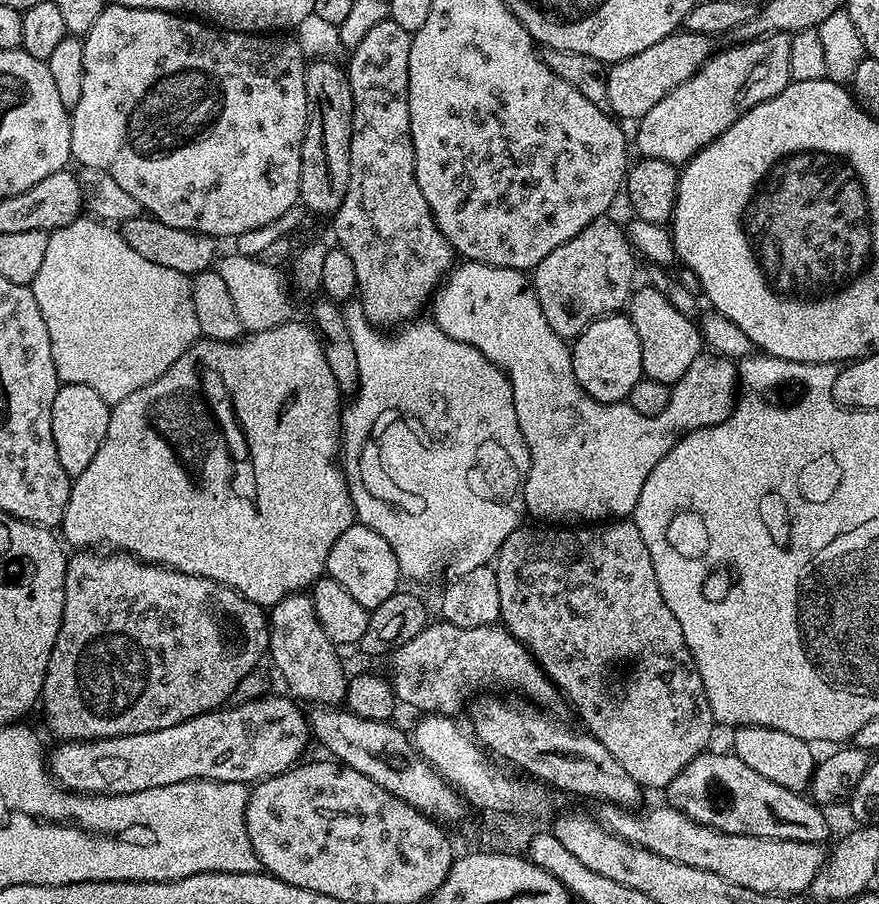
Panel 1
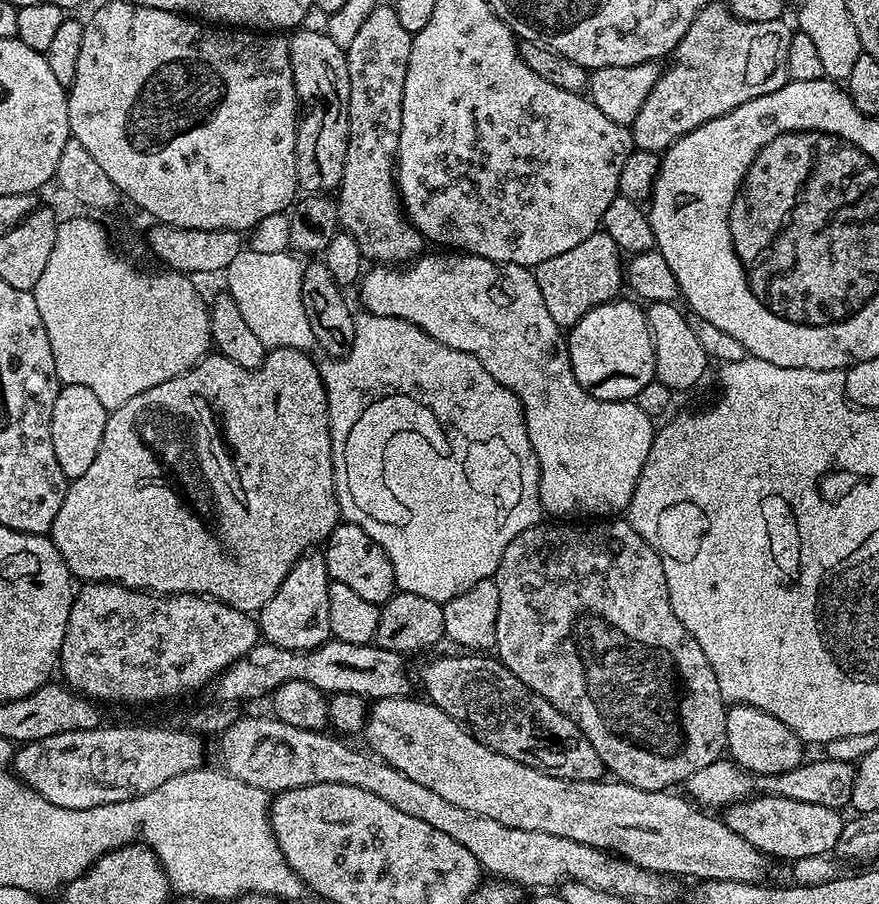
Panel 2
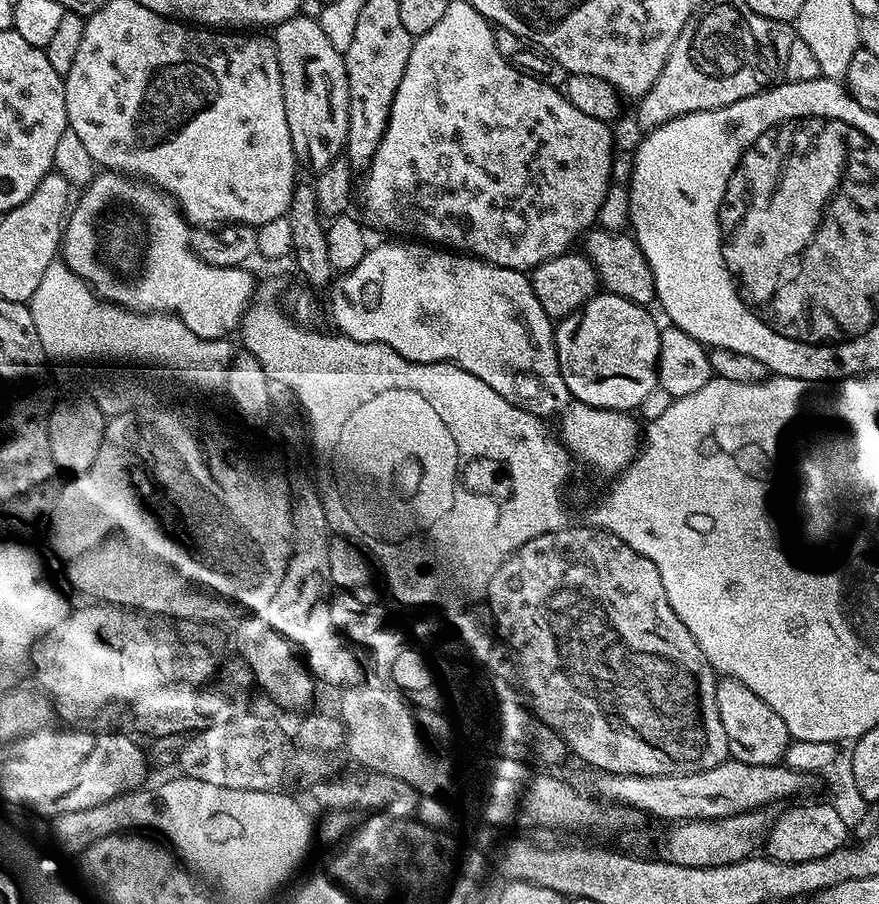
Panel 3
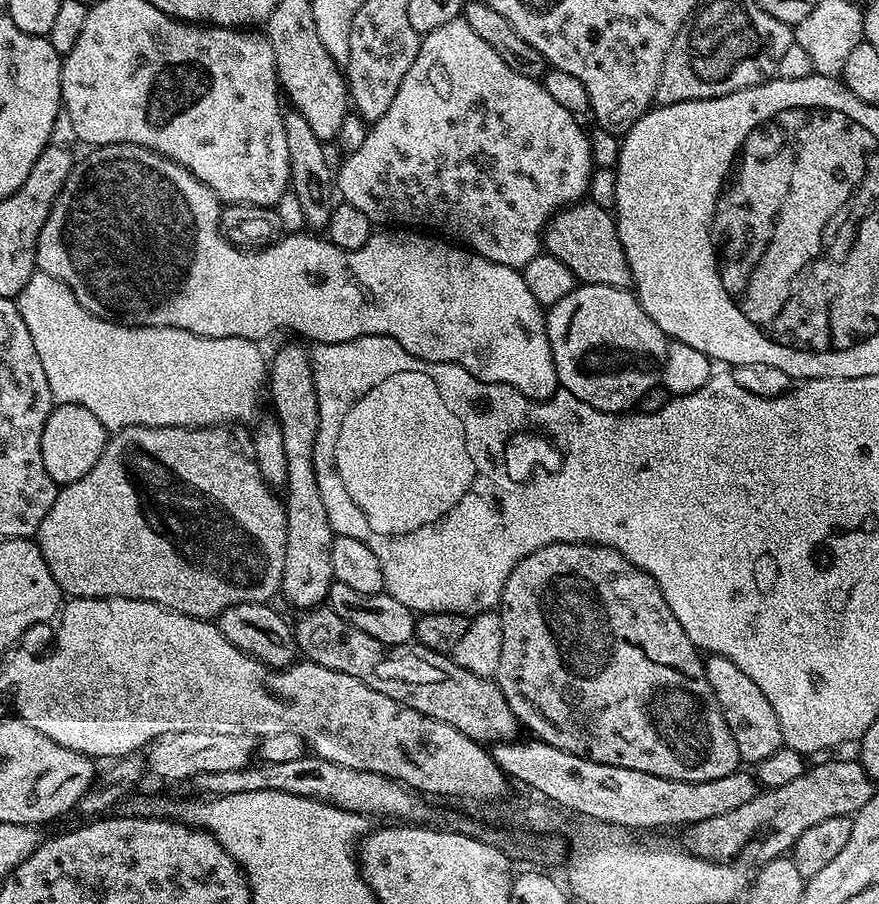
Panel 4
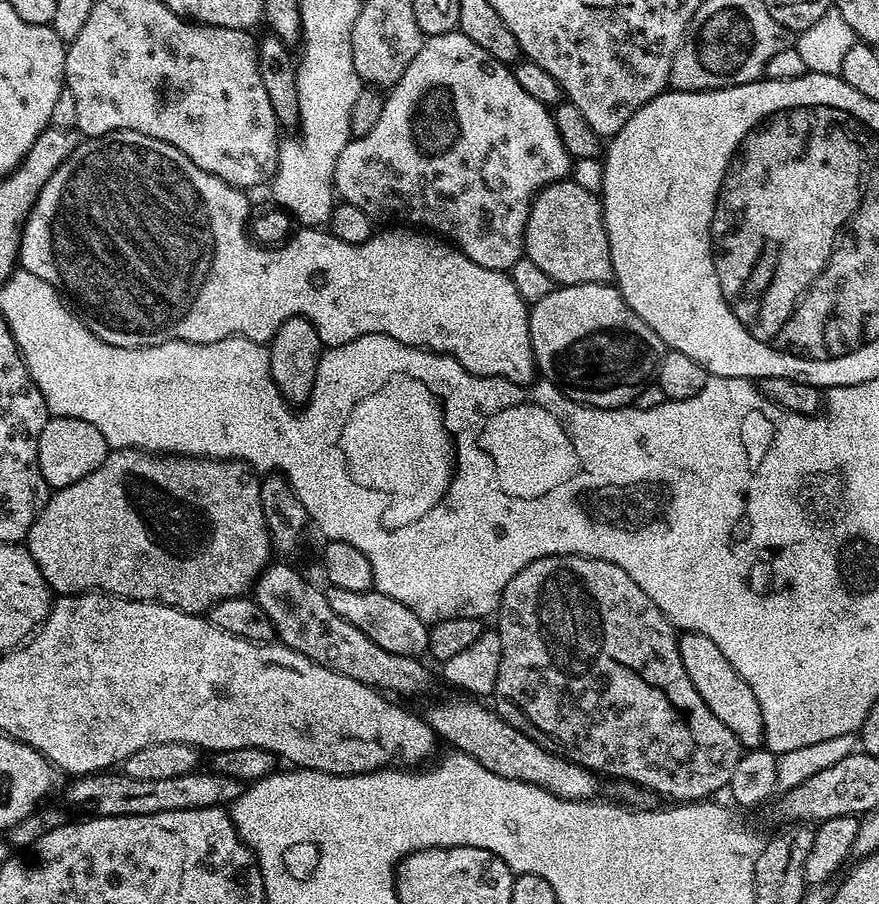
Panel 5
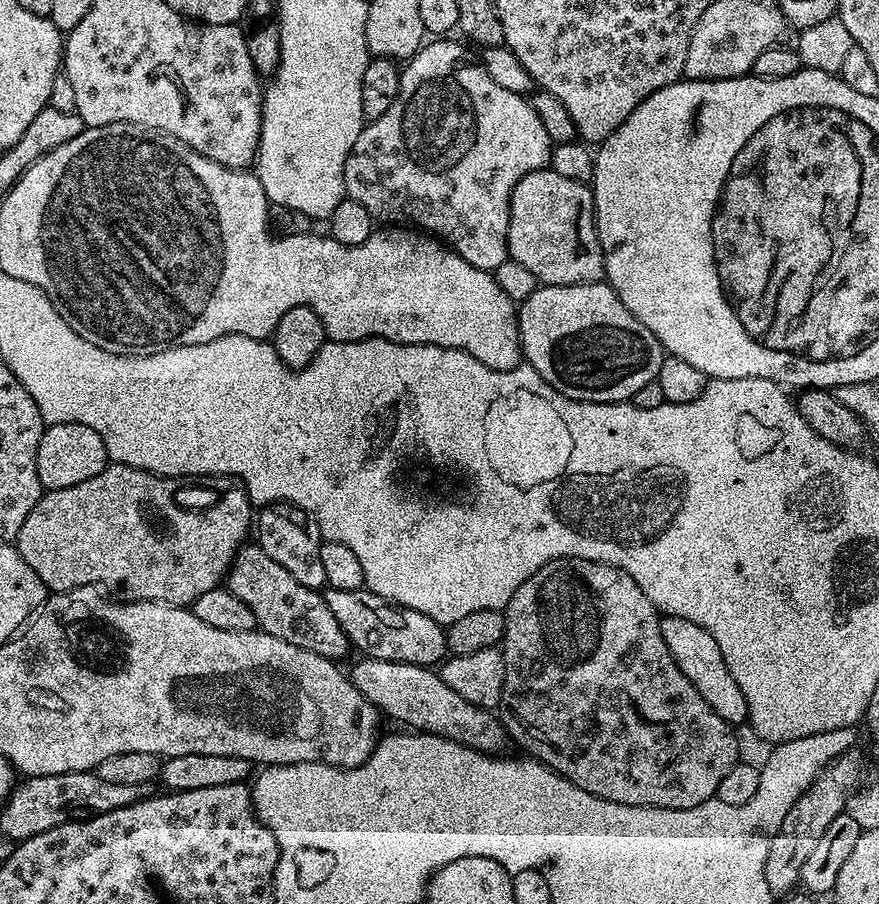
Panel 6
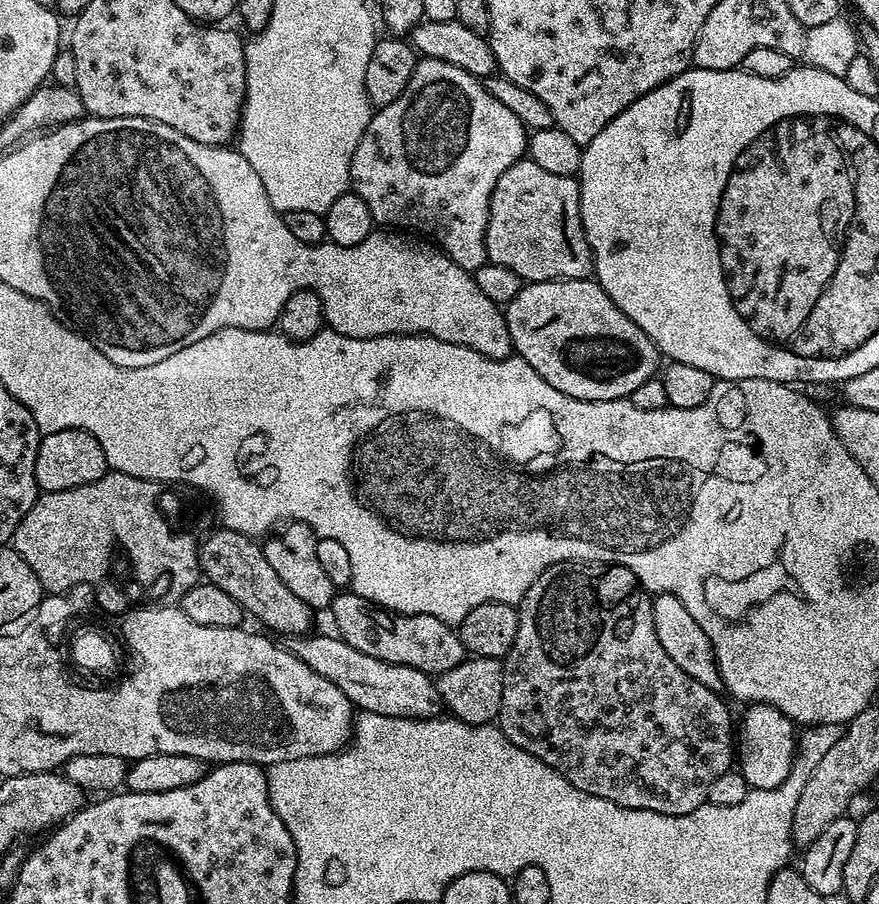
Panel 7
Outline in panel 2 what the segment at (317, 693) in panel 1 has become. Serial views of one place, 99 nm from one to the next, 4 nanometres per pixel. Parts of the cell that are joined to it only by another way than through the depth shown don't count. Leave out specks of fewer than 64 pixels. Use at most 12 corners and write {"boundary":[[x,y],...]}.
{"boundary":[[323,551],[305,552],[260,609],[259,635],[295,652],[332,636]]}

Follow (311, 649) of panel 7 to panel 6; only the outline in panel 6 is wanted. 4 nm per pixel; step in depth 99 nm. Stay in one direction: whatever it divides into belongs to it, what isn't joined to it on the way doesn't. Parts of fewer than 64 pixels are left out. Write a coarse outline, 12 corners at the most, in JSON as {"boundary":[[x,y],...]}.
{"boundary":[[360,658],[350,679],[377,712],[479,752],[510,744],[495,711],[431,667]]}

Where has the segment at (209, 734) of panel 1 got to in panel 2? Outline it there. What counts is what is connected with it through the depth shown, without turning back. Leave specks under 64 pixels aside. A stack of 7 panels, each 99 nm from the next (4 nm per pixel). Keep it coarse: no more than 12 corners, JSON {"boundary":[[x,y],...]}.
{"boundary":[[180,726],[21,743],[14,771],[66,810],[126,802],[201,767]]}

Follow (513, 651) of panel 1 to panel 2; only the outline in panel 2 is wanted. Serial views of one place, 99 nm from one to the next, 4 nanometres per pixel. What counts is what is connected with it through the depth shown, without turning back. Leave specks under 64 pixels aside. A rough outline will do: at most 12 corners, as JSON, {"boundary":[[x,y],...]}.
{"boundary":[[335,638],[310,652],[257,642],[214,681],[215,699],[408,696],[405,657]]}

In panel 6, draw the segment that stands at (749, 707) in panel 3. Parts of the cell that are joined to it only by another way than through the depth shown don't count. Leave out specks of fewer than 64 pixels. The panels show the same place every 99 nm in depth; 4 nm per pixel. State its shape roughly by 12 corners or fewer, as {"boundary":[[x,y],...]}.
{"boundary":[[664,616],[660,629],[678,670],[706,706],[733,726],[746,698],[702,626]]}

